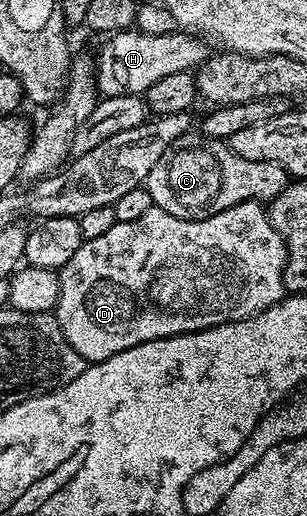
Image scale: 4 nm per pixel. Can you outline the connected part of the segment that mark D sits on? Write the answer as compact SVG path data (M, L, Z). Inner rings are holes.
M244 200L219 214L206 220L184 220L175 218L175 214L167 214L161 208L154 207L143 214L143 218L135 218L131 222L119 220L107 234L99 238L82 240L79 250L57 272L59 278L59 298L55 315L67 342L79 350L81 357L89 364L98 364L123 350L131 350L131 346L139 346L143 342L162 340L168 336L178 336L184 332L201 332L205 328L214 328L220 324L230 324L236 320L246 320L255 316L272 304L277 304L286 295L285 290L285 240L271 226L269 214L264 203L256 200Z

